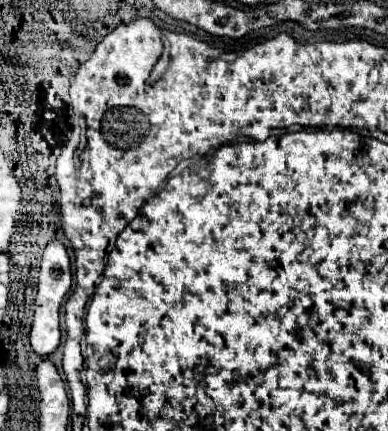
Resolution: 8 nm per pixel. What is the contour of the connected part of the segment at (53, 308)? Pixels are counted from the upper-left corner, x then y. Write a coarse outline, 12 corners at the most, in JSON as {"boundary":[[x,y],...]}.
{"boundary":[[61,240],[41,258],[35,318],[37,354],[59,342],[59,306],[71,288],[71,260]]}

